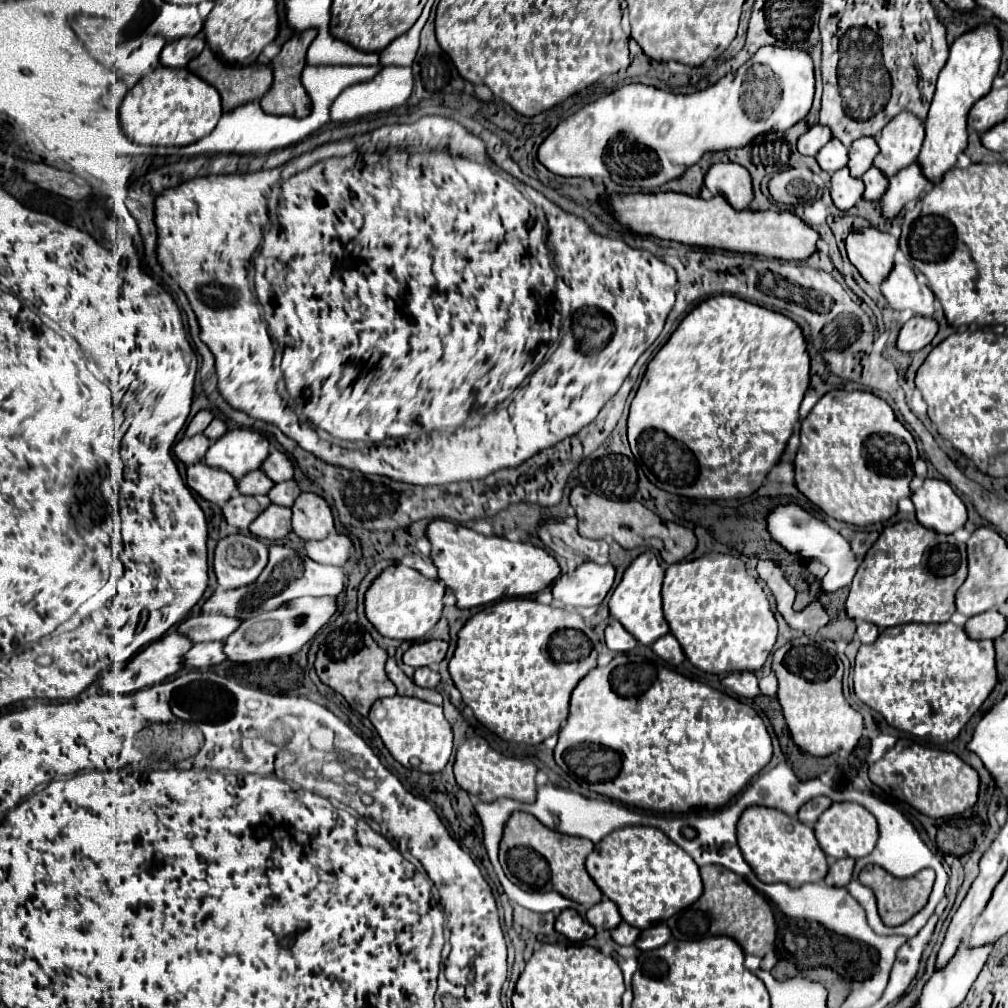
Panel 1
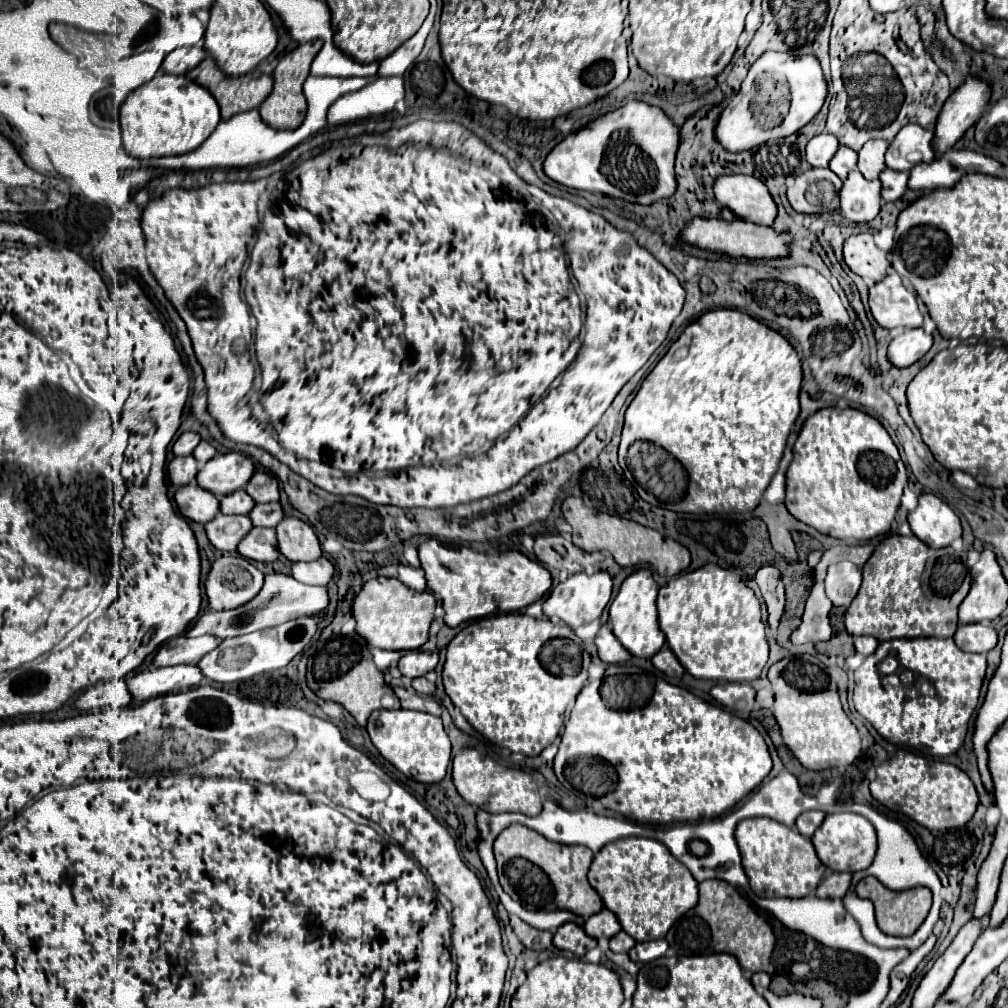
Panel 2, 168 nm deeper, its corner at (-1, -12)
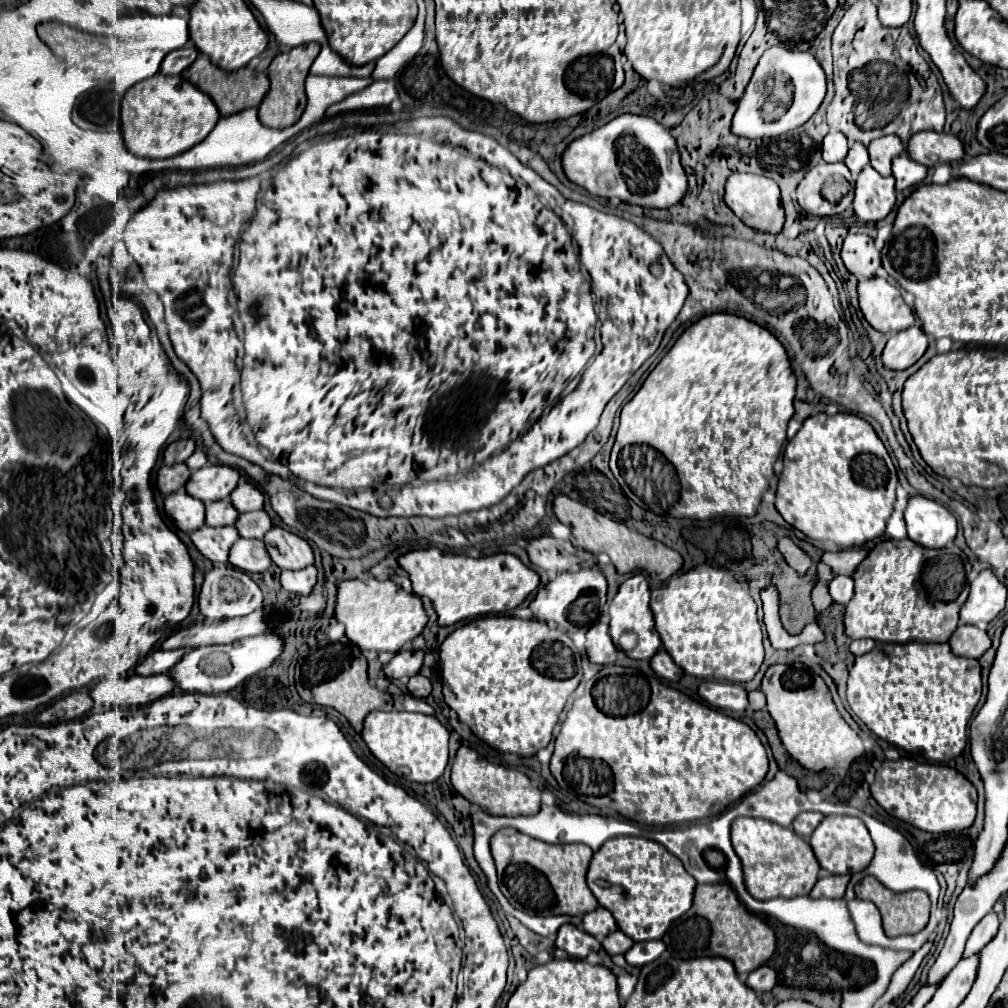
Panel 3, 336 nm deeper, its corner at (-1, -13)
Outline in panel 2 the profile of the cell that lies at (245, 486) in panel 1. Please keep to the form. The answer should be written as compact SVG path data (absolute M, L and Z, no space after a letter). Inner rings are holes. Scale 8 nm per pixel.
M246 489L234 491L232 495L226 495L220 501L220 511L226 515L250 515L250 511L254 509L254 499L246 493Z

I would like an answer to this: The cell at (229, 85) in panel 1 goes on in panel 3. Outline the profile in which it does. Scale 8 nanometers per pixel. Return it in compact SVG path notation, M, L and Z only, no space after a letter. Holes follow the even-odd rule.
M198 54L198 60L192 62L182 74L184 74L184 78L188 82L192 82L196 88L200 88L204 94L208 94L214 100L214 104L220 108L220 114L222 116L240 112L244 108L260 106L262 98L266 96L266 92L270 88L270 82L268 82L268 74L266 72L258 72L252 66L240 68L240 70L234 70L234 72L224 72L224 70L216 68L208 60L208 56L204 56L204 54Z

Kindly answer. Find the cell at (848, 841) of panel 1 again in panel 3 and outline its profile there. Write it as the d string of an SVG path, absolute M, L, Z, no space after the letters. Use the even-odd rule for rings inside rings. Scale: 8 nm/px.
M826 816L822 824L814 830L810 838L810 846L824 870L830 874L854 874L868 868L872 856L874 856L874 844L872 838L860 818L852 816Z

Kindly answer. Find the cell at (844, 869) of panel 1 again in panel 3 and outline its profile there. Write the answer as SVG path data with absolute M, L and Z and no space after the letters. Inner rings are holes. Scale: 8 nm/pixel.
M826 876L816 882L810 896L812 898L842 898L844 890L850 882L850 876Z

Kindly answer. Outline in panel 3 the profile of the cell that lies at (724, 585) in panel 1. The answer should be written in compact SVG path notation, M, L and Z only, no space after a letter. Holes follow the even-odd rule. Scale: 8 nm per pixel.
M702 564L680 576L670 578L668 584L664 584L660 590L658 588L652 590L650 610L654 614L662 646L684 672L692 676L738 684L752 680L754 674L758 672L764 660L764 646L762 646L762 630L756 616L756 604L750 598L746 585L736 580L729 570Z

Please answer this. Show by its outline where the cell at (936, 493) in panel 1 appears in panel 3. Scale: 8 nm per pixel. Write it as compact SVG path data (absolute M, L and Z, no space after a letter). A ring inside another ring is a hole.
M908 498L904 510L908 538L924 548L944 548L956 536L956 518L942 504L924 498Z

